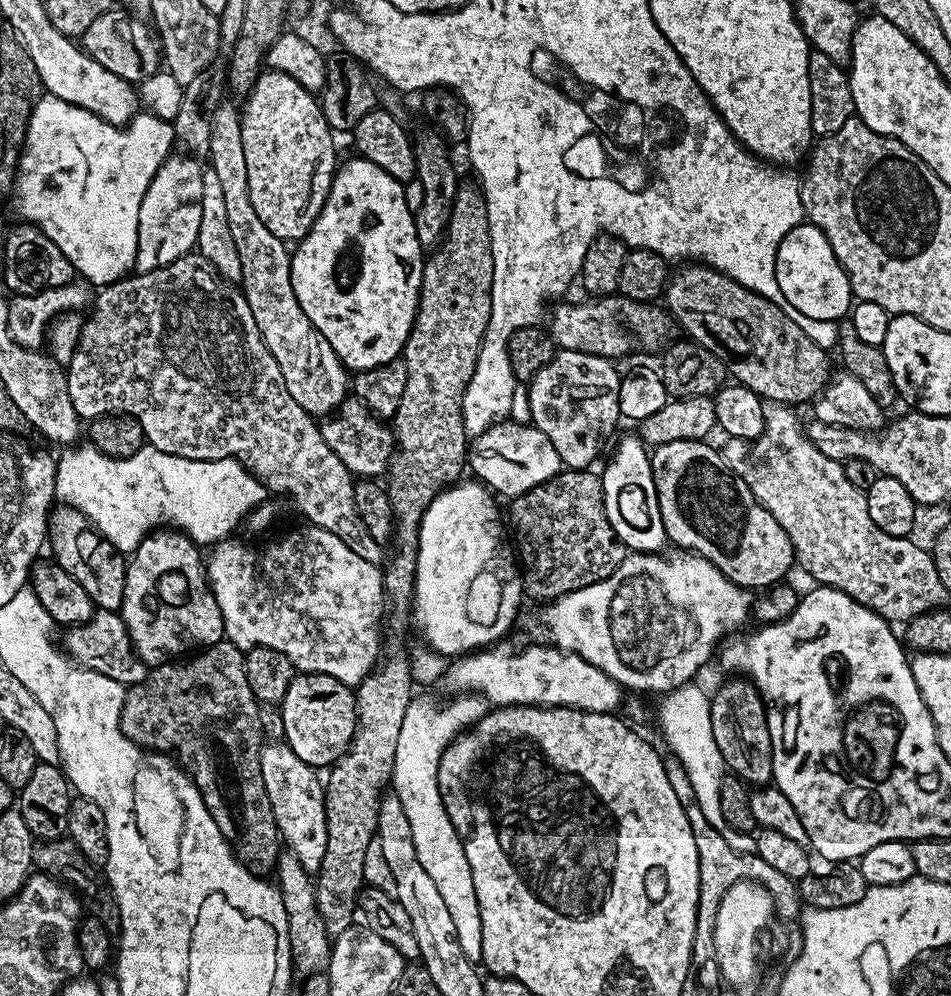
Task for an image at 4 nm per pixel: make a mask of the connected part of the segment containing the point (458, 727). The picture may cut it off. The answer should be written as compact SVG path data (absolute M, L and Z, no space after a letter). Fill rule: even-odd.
M420 695L413 698L410 706L406 706L402 730L398 734L398 750L394 754L391 781L394 794L406 810L406 818L410 818L418 862L422 862L426 874L434 878L434 886L438 886L442 899L446 901L450 918L454 918L458 946L462 946L462 954L466 954L472 964L479 965L482 961L482 914L478 906L478 894L474 894L474 878L470 878L466 850L454 830L454 822L450 822L450 814L446 814L446 806L442 806L438 780L442 754L474 718L471 702L462 697L465 695L457 696L460 697L456 702L446 708L439 708L430 697Z

